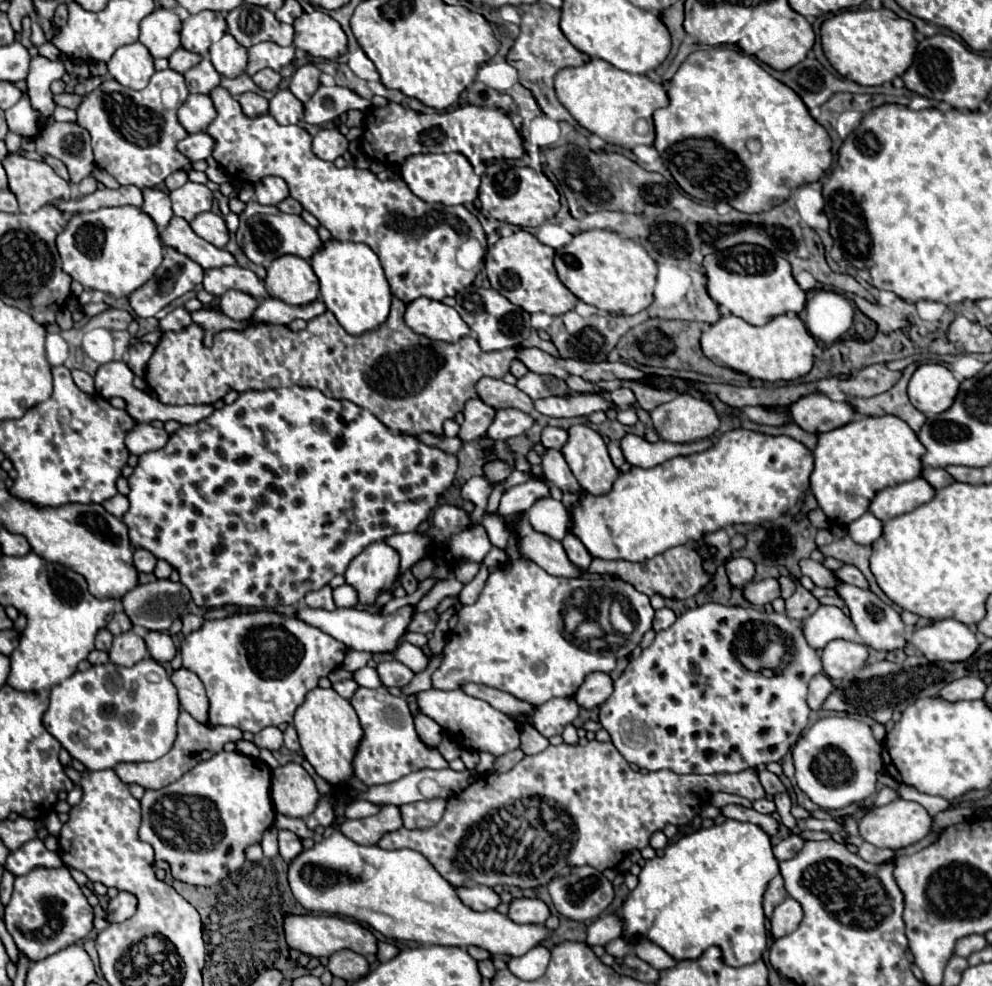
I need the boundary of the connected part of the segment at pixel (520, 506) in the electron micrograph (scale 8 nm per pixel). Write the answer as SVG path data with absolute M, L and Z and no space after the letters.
M529 479L521 485L511 487L507 493L503 493L501 497L501 505L499 505L499 515L513 515L517 511L529 511L535 501L551 497L547 483L539 481L539 479Z

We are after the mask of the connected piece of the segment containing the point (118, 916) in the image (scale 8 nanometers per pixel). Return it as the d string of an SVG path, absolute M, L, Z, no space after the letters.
M119 891L117 897L113 897L109 901L109 907L107 907L107 921L109 923L121 923L125 919L129 919L133 913L135 913L135 897L127 891Z

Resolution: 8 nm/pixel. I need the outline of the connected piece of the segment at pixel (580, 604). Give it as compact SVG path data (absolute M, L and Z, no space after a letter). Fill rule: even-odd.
M517 559L491 573L479 599L459 611L459 631L455 627L449 635L449 641L443 649L445 657L439 669L433 673L433 687L449 691L473 681L513 693L513 697L529 701L533 707L539 707L553 697L573 697L589 673L609 673L615 669L619 657L631 655L641 637L651 629L651 621L653 607L649 597L625 581L603 577L553 577L539 565ZM613 601L623 607L623 613L633 623L631 635L623 635L613 629L609 621L609 607Z

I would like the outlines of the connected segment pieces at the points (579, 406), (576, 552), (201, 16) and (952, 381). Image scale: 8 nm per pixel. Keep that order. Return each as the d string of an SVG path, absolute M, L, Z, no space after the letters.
M569 393L569 395L553 395L533 401L535 411L549 415L549 417L589 417L595 411L617 409L613 401L607 401L599 393Z
M567 531L565 539L563 539L561 543L563 543L565 551L567 551L569 561L573 561L573 565L577 565L581 571L587 571L587 567L589 567L589 563L591 563L593 557L591 557L589 551L583 547L583 543L581 543L577 537L573 537L569 531Z
M201 11L183 21L181 29L181 45L187 51L201 53L201 57L209 57L209 47L223 37L227 29L225 17L217 11Z
M939 363L919 365L909 379L909 399L921 413L941 413L951 407L959 389L953 371Z

